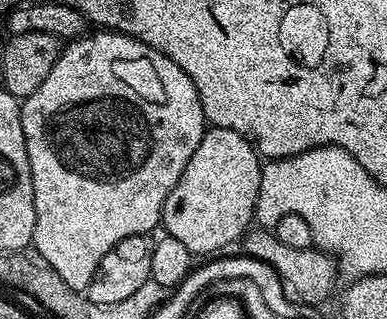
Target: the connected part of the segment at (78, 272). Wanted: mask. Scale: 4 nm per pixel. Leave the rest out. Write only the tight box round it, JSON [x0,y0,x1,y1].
[19,28,209,292]

